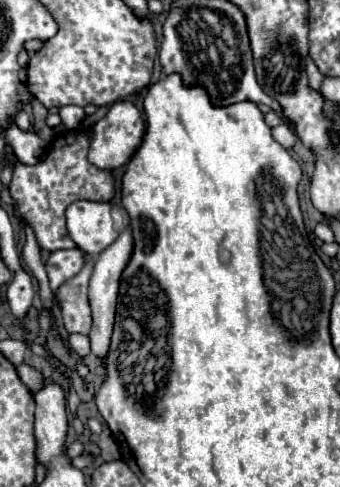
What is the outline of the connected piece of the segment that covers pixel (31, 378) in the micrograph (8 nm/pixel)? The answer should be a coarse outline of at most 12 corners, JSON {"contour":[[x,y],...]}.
{"contour":[[18,365],[18,377],[34,393],[46,385],[42,371]]}

